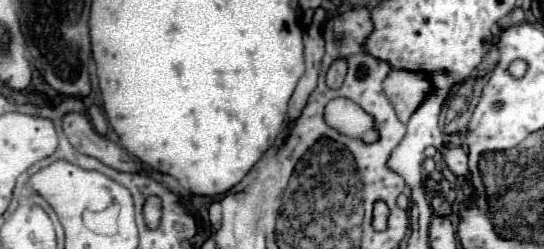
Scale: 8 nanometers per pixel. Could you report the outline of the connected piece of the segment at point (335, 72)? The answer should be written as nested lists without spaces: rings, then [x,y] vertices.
[[[343,59],[333,61],[333,65],[331,65],[329,73],[327,73],[327,85],[331,89],[339,89],[341,83],[343,83],[343,79],[345,79],[345,73],[347,73],[347,63]]]

